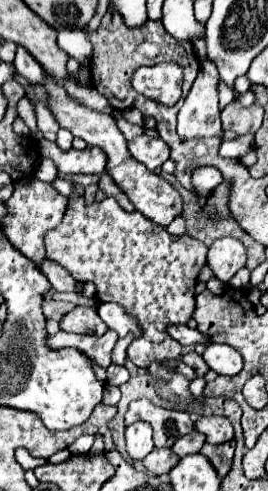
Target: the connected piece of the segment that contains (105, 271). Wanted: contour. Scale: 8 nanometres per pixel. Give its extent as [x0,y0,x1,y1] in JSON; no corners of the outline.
[44,196,208,368]

